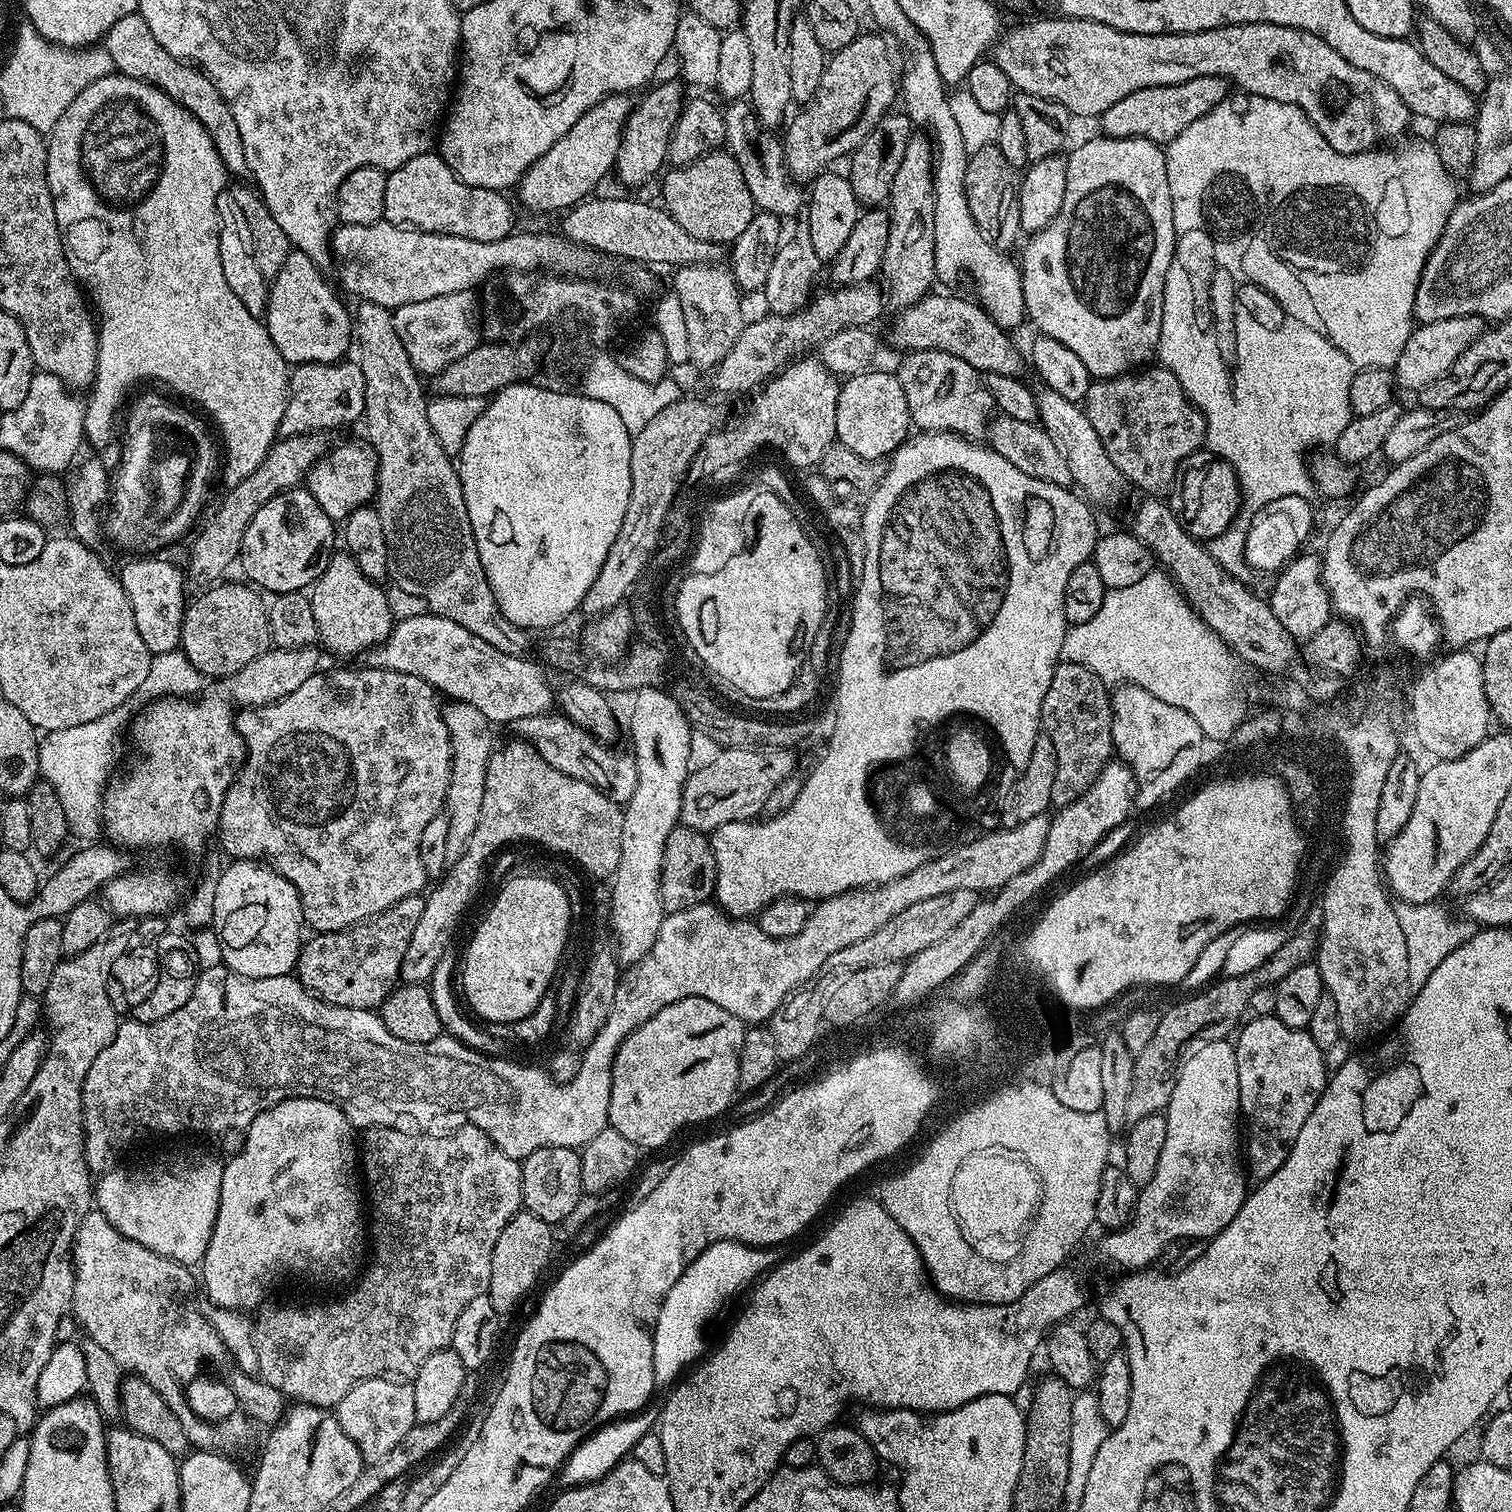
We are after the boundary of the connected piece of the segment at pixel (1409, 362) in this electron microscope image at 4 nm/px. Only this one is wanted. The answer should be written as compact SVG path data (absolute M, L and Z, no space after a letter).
M1459 316L1458 318L1442 318L1442 322L1430 322L1413 327L1410 338L1406 338L1406 346L1402 346L1402 354L1398 354L1398 362L1394 369L1394 380L1397 385L1409 388L1412 394L1419 393L1420 389L1430 386L1442 374L1458 362L1462 350L1470 346L1483 332L1486 324L1478 316Z

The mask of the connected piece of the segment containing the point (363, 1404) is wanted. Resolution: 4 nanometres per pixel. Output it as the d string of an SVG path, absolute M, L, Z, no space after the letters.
M391 1375L366 1378L336 1404L334 1415L342 1430L346 1430L358 1446L364 1461L371 1462L390 1454L390 1450L394 1450L394 1446L398 1446L416 1424L414 1390L411 1383Z

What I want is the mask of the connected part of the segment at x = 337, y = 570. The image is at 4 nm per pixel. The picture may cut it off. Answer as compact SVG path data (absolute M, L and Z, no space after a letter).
M350 554L333 555L310 589L318 640L336 656L363 657L388 637L394 623L388 596L377 581L366 578Z

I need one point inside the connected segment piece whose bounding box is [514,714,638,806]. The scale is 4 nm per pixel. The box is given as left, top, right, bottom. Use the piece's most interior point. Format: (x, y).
(568, 747)

